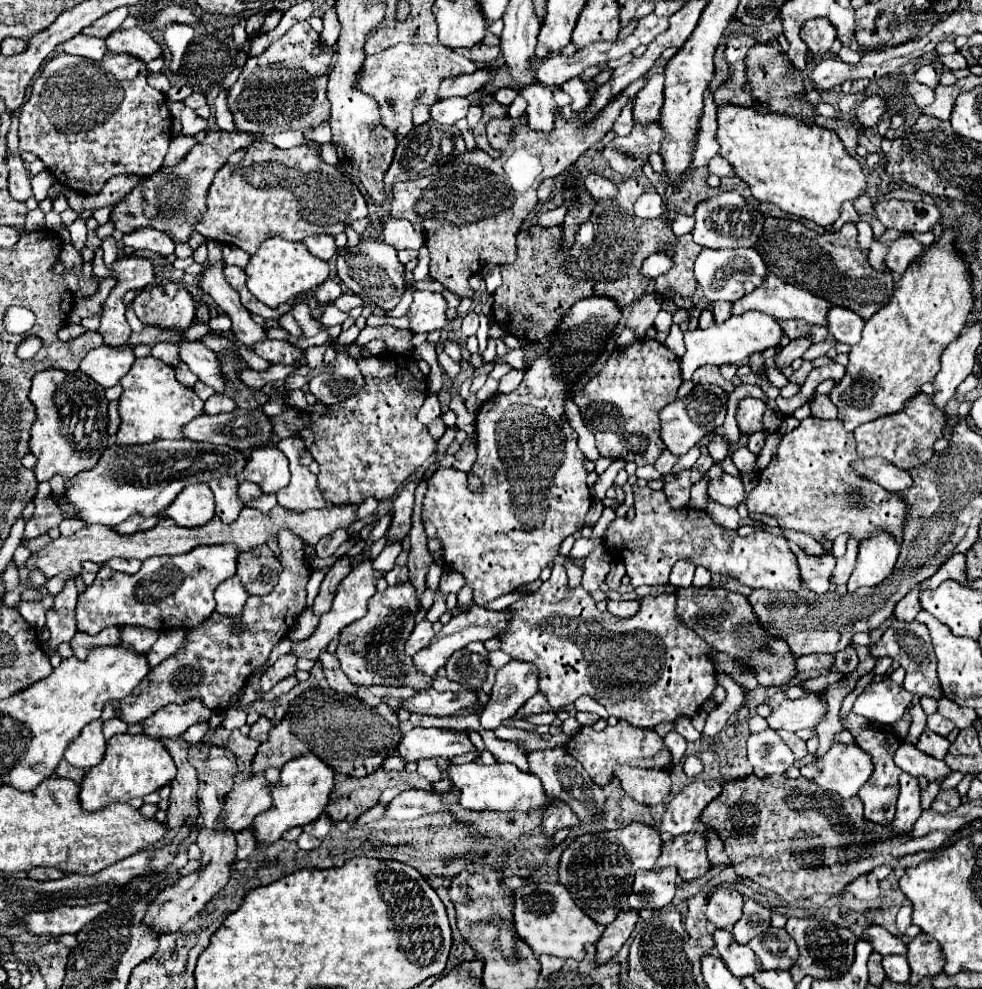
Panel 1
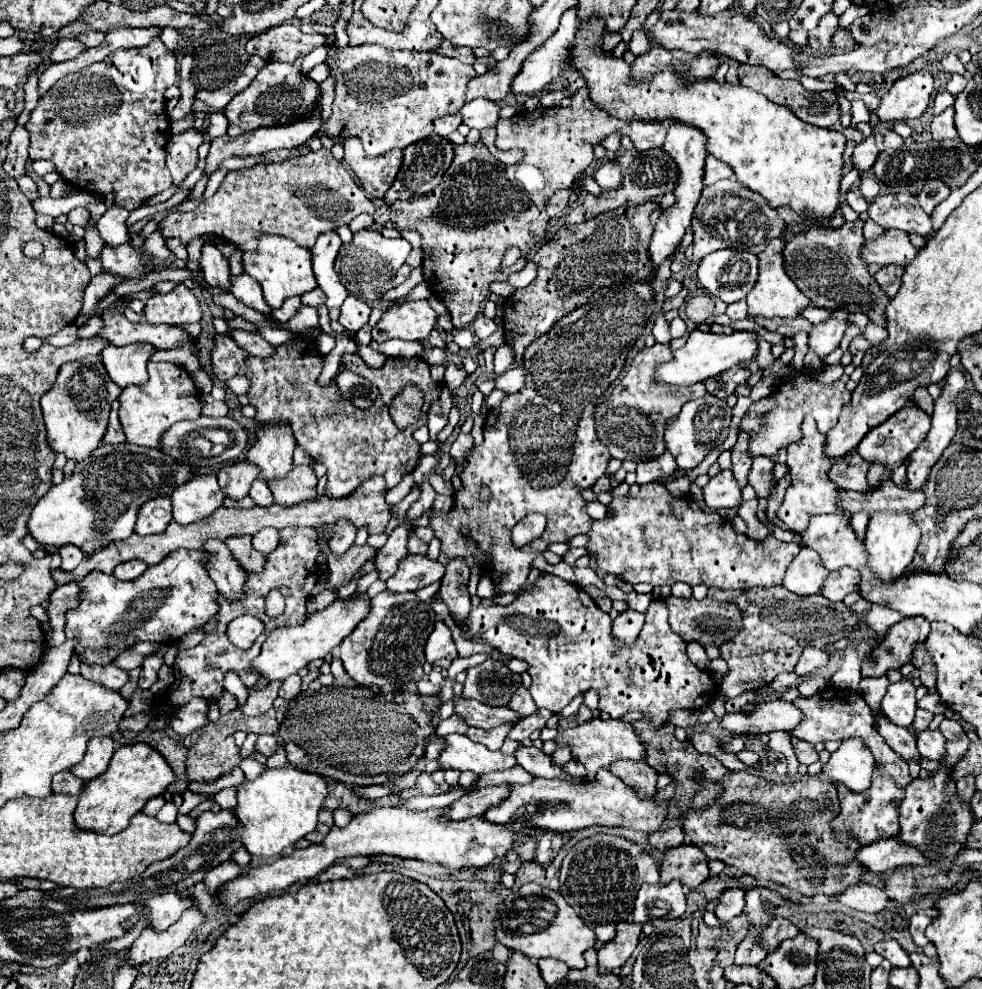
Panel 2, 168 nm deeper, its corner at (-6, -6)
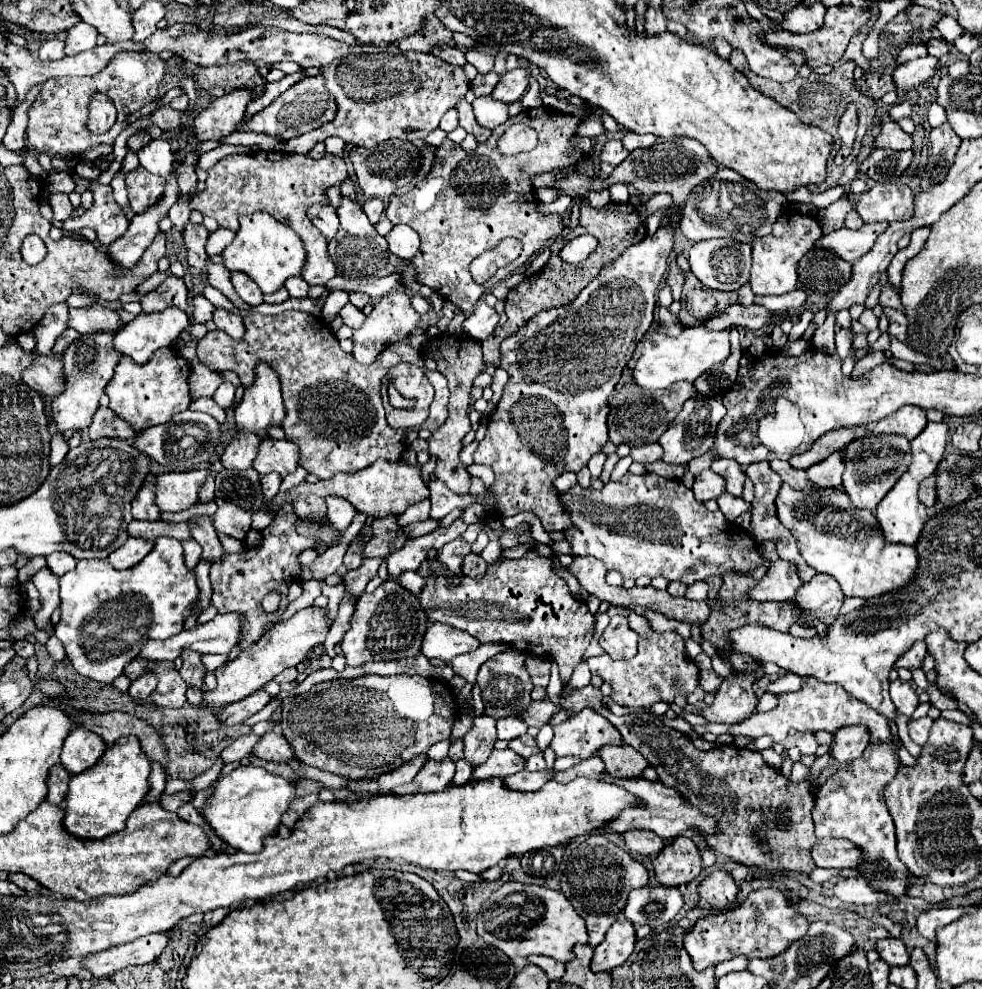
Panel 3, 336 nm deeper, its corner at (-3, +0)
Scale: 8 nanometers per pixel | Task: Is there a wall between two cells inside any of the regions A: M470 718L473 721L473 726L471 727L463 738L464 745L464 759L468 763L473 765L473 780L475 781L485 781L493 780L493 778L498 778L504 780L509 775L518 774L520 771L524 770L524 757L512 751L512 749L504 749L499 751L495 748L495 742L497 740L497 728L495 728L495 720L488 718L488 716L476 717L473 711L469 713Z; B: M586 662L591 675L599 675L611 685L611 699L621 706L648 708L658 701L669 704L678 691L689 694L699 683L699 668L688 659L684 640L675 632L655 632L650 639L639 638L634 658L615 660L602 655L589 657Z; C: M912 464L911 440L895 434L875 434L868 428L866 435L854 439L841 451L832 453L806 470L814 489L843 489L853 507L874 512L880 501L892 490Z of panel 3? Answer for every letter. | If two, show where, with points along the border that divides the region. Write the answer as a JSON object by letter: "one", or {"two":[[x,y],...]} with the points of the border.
{"A":{"two":[[495,748],[484,762],[473,765]]},"B":"one","C":{"two":[[842,451],[844,468],[841,488]]}}

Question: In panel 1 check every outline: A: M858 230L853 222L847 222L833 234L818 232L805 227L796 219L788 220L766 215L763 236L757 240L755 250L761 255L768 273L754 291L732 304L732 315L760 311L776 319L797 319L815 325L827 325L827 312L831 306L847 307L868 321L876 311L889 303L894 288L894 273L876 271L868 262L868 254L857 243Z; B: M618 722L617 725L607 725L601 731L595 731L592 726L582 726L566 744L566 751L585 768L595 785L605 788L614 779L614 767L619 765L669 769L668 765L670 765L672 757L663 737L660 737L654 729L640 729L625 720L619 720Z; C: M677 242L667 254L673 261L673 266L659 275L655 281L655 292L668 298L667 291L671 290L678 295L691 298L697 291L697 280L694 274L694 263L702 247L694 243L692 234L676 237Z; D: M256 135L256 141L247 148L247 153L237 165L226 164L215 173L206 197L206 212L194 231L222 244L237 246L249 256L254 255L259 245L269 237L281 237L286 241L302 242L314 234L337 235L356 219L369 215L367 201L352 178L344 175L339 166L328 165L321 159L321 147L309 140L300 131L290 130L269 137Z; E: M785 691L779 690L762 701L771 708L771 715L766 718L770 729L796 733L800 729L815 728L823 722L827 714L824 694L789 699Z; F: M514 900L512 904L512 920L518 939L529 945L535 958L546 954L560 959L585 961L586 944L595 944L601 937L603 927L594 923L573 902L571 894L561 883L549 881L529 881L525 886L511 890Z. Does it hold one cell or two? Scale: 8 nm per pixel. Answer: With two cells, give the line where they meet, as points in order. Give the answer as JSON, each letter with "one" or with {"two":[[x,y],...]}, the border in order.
{"A":{"two":[[768,272],[773,272],[795,286],[805,288],[832,305]]},"B":"one","C":"one","D":{"two":[[256,139],[265,139],[283,149],[306,144],[319,156]]},"E":"one","F":"one"}

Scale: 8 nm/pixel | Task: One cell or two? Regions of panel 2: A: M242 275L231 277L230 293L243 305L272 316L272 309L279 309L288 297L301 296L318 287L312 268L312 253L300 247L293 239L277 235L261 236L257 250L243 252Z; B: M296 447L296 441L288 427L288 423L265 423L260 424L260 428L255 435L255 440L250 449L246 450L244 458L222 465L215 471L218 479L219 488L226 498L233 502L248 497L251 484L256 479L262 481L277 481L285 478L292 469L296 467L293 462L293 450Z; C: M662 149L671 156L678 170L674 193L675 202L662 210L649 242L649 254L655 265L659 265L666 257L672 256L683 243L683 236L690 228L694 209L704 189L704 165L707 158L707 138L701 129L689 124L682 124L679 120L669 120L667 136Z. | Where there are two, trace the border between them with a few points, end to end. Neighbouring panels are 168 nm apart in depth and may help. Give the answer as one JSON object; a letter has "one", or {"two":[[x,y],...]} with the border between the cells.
{"A":{"two":[[244,273],[246,272],[258,282],[264,300],[272,308]]},"B":{"two":[[243,458],[259,470],[258,478]]},"C":"one"}

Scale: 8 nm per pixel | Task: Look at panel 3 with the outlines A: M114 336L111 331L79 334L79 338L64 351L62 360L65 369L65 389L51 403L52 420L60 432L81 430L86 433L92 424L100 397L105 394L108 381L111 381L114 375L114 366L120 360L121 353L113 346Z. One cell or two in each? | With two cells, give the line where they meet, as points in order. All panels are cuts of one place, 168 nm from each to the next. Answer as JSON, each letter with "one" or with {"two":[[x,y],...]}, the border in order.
{"A":"one"}

